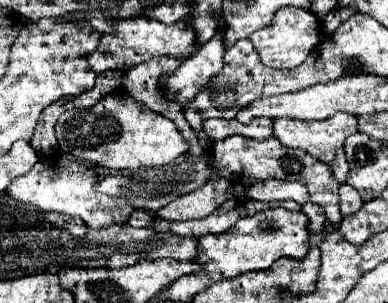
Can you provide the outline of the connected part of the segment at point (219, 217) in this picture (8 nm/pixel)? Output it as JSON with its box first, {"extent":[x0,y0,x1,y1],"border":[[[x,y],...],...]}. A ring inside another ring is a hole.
{"extent":[153,198,301,236],"border":[[[231,198],[207,218],[187,220],[187,222],[167,222],[167,220],[155,218],[153,228],[155,230],[163,230],[163,232],[169,230],[169,232],[173,232],[177,236],[219,234],[219,232],[227,232],[227,228],[235,226],[237,220],[243,218],[243,216],[251,216],[255,212],[261,212],[261,210],[267,210],[267,208],[279,208],[279,206],[283,206],[287,210],[301,210],[301,204],[297,204],[293,200],[277,200],[277,202],[271,202],[271,204],[263,204],[259,200]]]}

